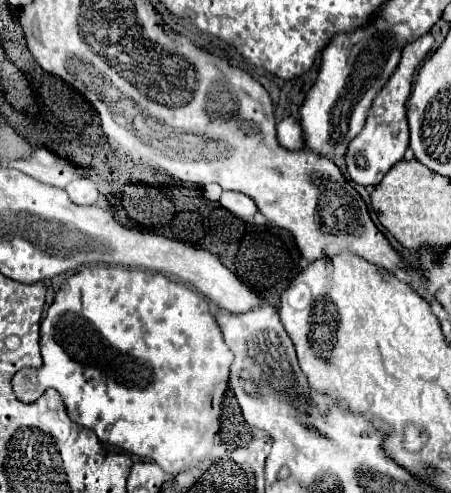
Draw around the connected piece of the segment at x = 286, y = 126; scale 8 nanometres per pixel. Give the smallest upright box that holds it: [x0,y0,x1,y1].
[276,117,304,151]

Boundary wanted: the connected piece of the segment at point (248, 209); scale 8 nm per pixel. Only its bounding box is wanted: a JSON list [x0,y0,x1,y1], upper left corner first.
[220,191,258,219]

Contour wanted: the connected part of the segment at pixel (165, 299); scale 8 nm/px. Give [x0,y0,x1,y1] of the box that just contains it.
[12,265,234,475]

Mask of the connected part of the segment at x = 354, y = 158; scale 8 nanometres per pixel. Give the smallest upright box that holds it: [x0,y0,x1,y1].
[346,33,434,187]

